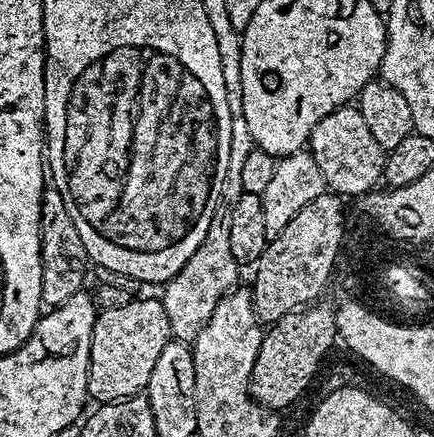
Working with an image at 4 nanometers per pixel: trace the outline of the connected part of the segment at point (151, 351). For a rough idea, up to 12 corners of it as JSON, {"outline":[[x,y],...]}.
{"outline":[[160,299],[98,311],[89,396],[128,400],[171,339]]}

